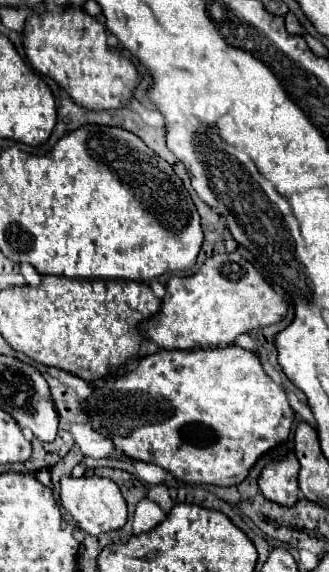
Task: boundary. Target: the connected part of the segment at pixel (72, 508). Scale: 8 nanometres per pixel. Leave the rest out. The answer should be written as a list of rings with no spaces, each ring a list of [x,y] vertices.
[[[64,476],[60,480],[60,504],[68,510],[68,514],[78,522],[78,526],[86,534],[98,536],[102,532],[116,530],[116,528],[122,528],[126,524],[126,500],[122,498],[120,488],[108,478]]]

